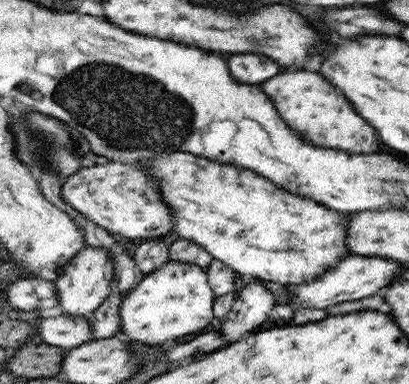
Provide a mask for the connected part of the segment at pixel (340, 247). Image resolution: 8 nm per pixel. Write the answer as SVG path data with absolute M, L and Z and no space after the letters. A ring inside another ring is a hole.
M186 151L163 153L162 157L156 157L150 163L141 164L146 166L150 177L154 177L154 185L160 197L173 209L175 229L172 234L202 246L214 258L235 270L238 276L257 277L283 286L310 283L350 253L346 247L348 215L344 217L344 213L330 211L308 197L296 197L253 170L210 161Z

